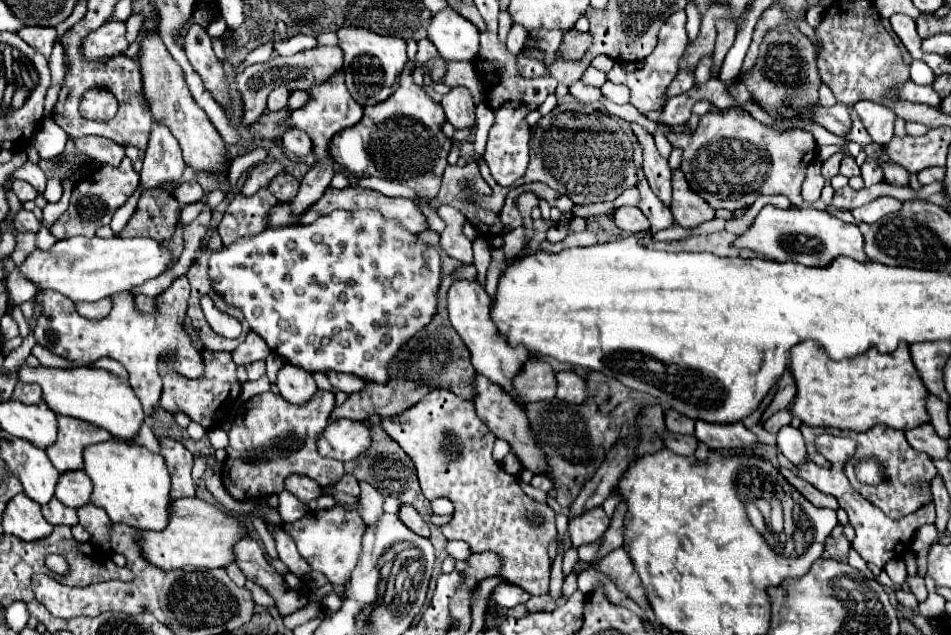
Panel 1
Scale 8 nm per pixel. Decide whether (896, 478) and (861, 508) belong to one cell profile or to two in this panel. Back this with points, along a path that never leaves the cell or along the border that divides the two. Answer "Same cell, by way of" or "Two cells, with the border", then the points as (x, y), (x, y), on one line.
Two cells, with the border (850, 482), (865, 499), (868, 499), (874, 506), (879, 507), (887, 517), (892, 519)

